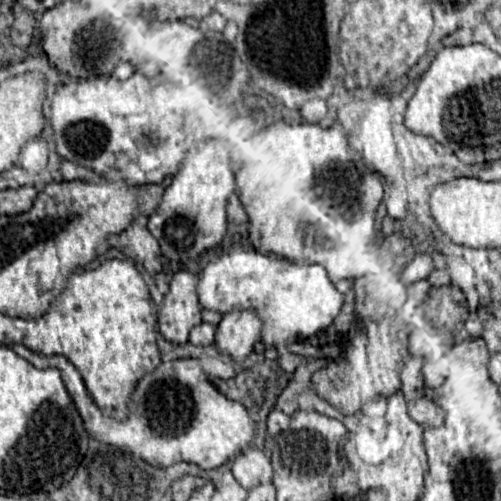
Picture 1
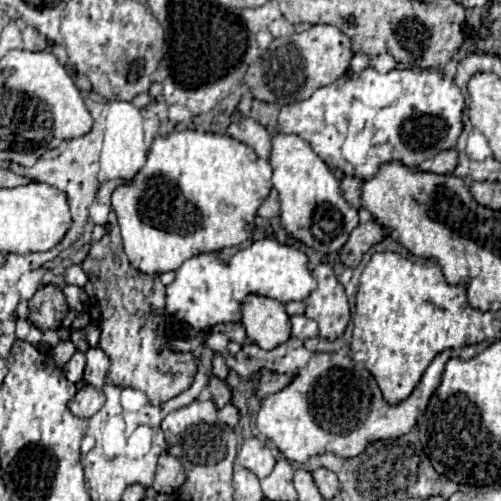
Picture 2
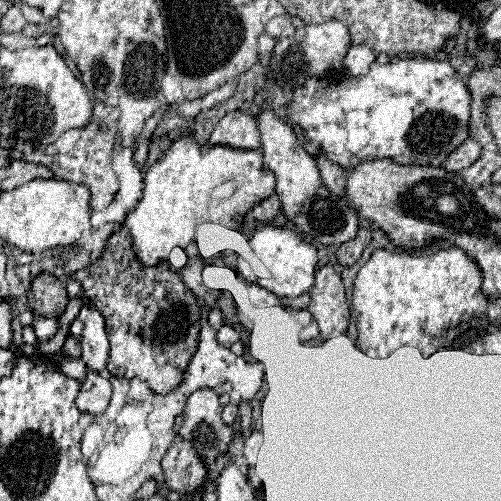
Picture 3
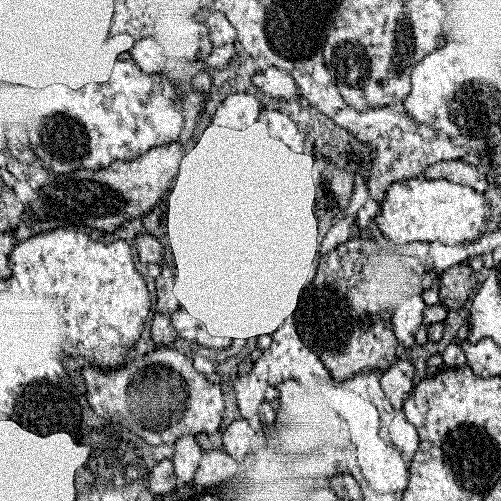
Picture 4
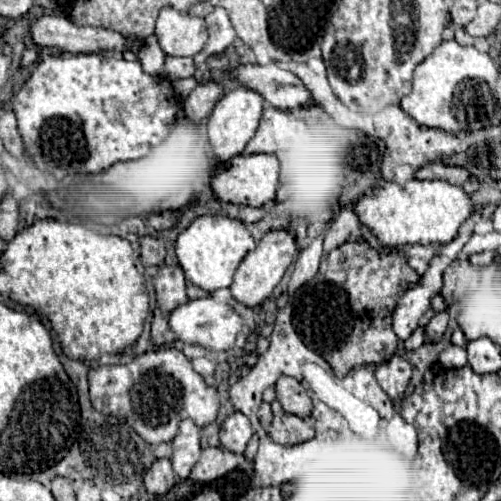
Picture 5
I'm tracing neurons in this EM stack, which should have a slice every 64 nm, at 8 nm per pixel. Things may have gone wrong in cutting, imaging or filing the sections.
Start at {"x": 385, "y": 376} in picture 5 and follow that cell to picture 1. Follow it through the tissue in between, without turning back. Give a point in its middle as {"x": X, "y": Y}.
{"x": 429, "y": 416}

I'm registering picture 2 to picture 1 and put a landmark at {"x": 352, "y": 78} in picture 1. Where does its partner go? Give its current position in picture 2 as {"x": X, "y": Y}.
{"x": 142, "y": 84}

